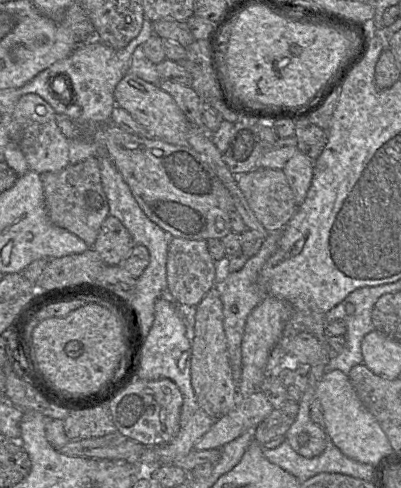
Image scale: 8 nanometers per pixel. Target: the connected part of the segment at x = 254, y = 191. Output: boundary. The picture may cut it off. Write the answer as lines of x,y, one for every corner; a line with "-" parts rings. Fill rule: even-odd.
255,168
237,176
239,188
267,231
282,229
297,211
283,169

